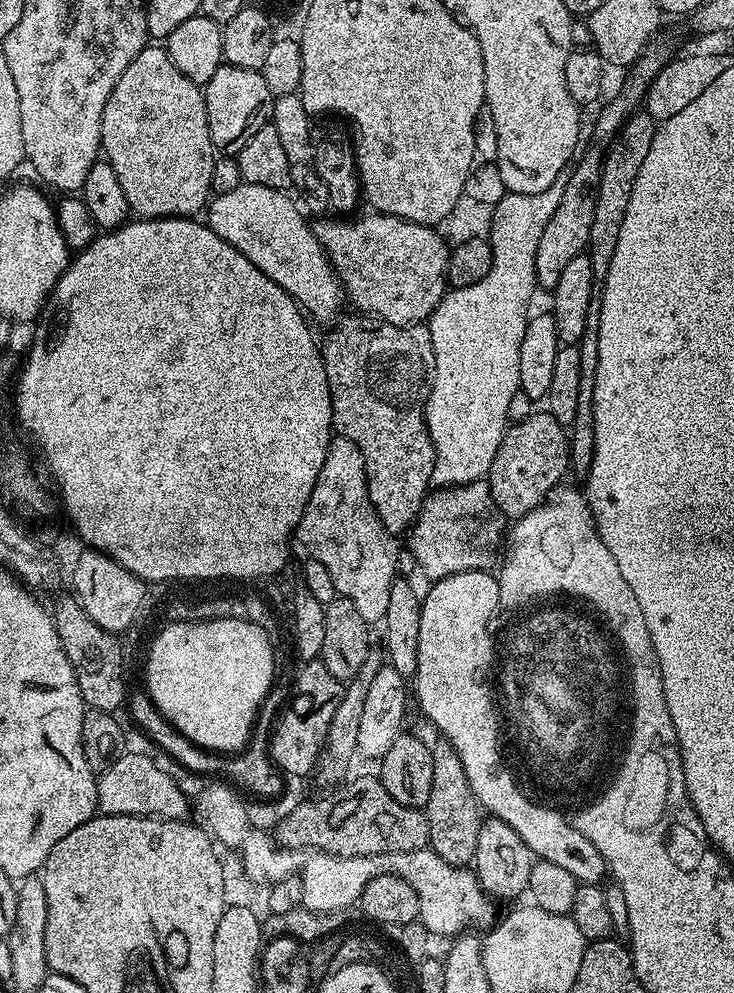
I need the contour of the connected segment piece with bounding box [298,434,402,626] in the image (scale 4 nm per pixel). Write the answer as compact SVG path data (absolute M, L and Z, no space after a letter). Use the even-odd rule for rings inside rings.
M339 434L333 435L326 450L326 462L322 462L322 470L314 482L314 490L310 494L310 502L306 502L306 510L300 519L298 540L308 551L311 559L322 562L330 573L330 578L336 587L337 596L350 598L358 614L370 626L376 626L383 621L386 606L390 602L390 590L398 578L396 563L399 560L401 545L396 544L397 537L384 529L368 493L368 479L364 469L364 459L360 448L350 442L350 438Z

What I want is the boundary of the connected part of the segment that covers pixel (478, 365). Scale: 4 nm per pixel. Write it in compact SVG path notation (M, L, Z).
M559 179L554 181L546 190L542 190L542 194L518 194L517 192L505 191L503 198L498 202L498 206L494 210L494 218L492 219L490 241L493 250L493 264L490 266L489 273L486 274L480 282L475 282L474 285L452 288L451 290L445 291L444 296L438 302L438 306L432 311L431 316L429 316L426 321L426 327L432 339L432 345L434 346L434 362L436 363L434 378L432 379L432 389L428 395L428 401L424 404L424 417L428 423L428 433L430 434L432 445L436 451L434 474L432 475L433 485L453 486L483 481L485 477L487 477L490 466L494 462L494 454L498 454L498 446L502 446L502 438L510 427L510 421L507 416L507 406L514 392L520 390L518 354L522 354L522 334L526 334L526 326L528 325L528 317L530 315L528 303L531 302L532 295L538 292L536 271L534 270L534 258L538 254L538 238L542 238L542 230L546 230L546 222L550 222L554 210L558 210L558 202L562 202L564 186L565 181Z

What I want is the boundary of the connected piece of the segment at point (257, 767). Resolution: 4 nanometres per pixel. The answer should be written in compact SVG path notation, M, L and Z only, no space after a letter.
M140 690L127 697L127 711L132 711L132 720L161 748L164 752L169 752L178 763L184 768L189 768L192 772L213 772L216 778L223 778L231 782L241 793L249 792L252 796L261 796L264 800L272 800L284 788L285 777L279 768L272 762L270 755L270 737L274 731L273 717L261 715L258 726L253 727L251 737L246 747L239 754L217 754L211 750L205 750L192 741L187 740L183 734L171 724L165 716L156 709L151 696L147 691Z

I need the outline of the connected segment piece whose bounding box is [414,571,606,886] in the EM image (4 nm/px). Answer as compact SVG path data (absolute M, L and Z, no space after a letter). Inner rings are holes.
M491 571L464 572L450 574L435 581L427 593L423 593L420 602L422 622L418 626L418 666L414 683L416 683L416 700L420 708L432 719L439 735L452 743L452 749L462 758L462 767L466 769L466 778L470 782L470 790L478 798L481 809L491 814L495 819L506 822L506 826L514 826L514 832L526 842L533 857L548 862L554 866L562 866L574 874L578 882L588 886L596 886L600 879L606 876L606 865L602 854L578 830L574 830L565 815L555 815L544 808L532 808L525 800L520 800L520 792L512 788L512 780L504 776L499 762L496 760L496 732L492 732L492 712L488 712L488 692L484 692L484 664L488 664L488 635L486 629L493 623L493 616L498 606L499 579Z

